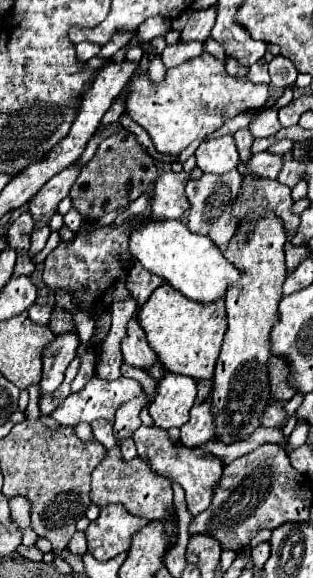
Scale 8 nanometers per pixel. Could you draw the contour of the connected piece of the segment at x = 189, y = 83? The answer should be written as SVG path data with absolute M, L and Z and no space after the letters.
M204 52L186 64L170 68L166 80L158 86L148 84L146 74L134 78L126 100L126 112L150 134L160 154L178 156L192 140L208 138L240 112L262 108L268 98L266 84L254 84L248 78L232 78L222 62Z

